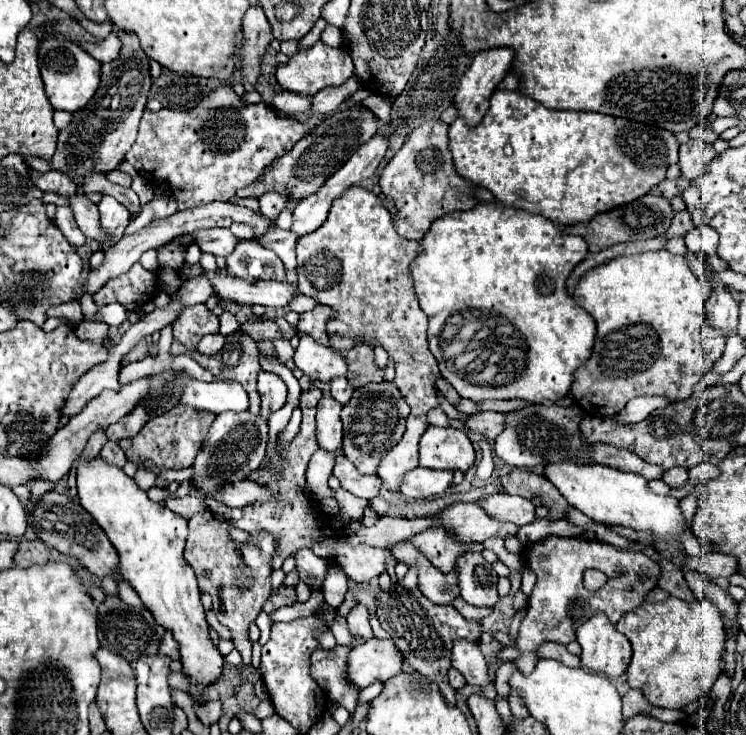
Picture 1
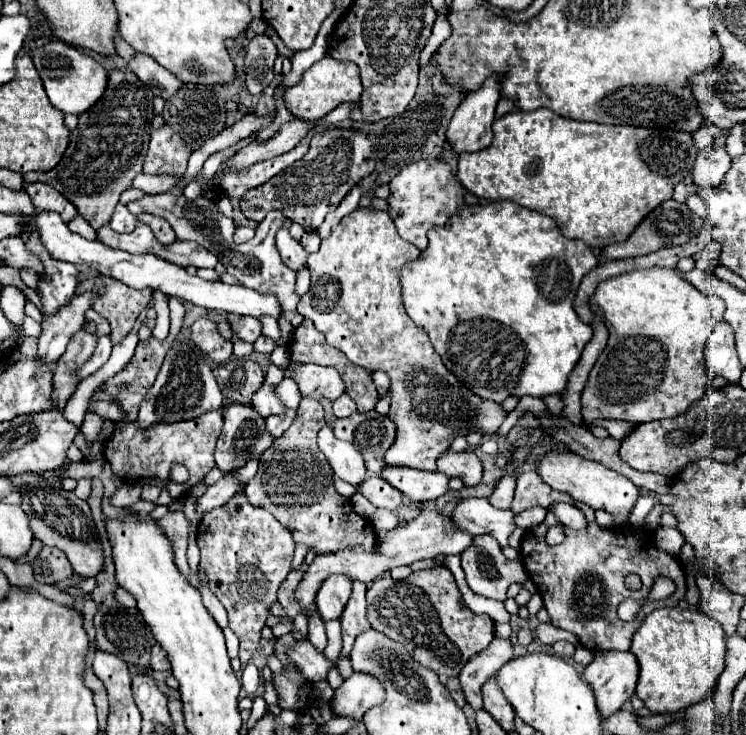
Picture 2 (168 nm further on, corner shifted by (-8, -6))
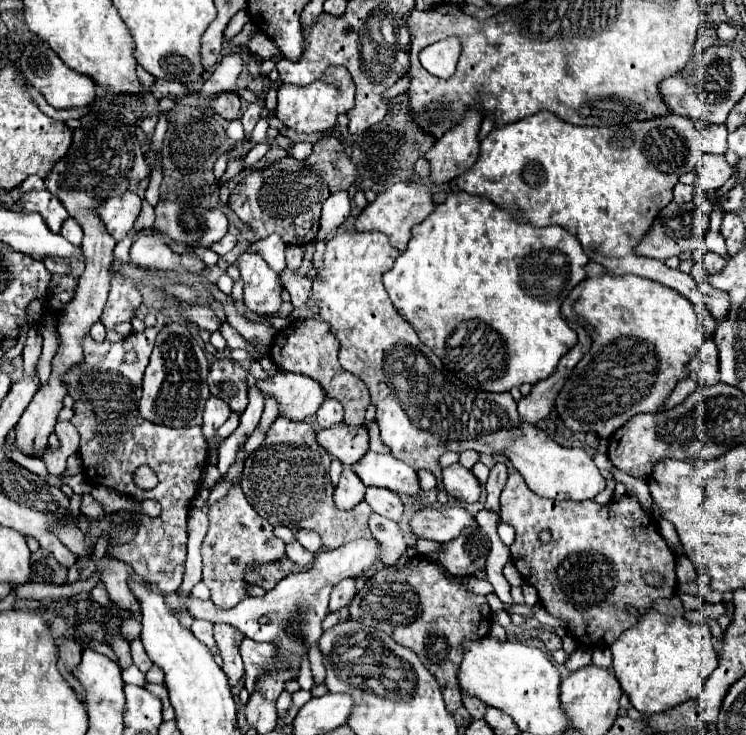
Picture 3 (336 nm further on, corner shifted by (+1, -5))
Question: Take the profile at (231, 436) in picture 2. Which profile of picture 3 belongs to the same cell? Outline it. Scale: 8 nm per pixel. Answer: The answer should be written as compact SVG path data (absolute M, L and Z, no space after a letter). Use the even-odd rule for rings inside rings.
M208 398L206 408L204 408L204 424L202 424L202 432L206 436L206 442L212 446L216 442L216 432L218 428L228 420L228 416L232 414L230 406L226 406L226 402L222 402L220 398Z

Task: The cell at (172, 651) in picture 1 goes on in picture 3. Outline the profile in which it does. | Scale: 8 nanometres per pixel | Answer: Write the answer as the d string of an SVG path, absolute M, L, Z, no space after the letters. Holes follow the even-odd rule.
M134 638L134 640L130 642L130 648L132 648L132 660L134 660L134 664L136 664L142 672L148 672L148 670L152 668L152 660L146 656L142 642L140 642L138 638Z

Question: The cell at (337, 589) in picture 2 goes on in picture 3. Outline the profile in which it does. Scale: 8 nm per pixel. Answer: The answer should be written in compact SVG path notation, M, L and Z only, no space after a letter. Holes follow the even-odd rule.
M346 578L346 580L338 582L330 592L330 604L328 604L330 612L338 612L342 606L350 604L354 594L356 594L356 590L354 590L354 580L352 578Z

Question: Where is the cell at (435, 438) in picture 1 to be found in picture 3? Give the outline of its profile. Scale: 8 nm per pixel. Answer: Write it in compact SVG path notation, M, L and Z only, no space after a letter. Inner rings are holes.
M450 464L442 468L442 482L450 496L462 502L476 502L480 498L478 478L462 464Z

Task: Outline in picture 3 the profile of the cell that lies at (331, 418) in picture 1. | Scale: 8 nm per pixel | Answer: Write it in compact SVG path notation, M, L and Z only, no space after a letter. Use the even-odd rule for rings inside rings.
M344 466L340 482L338 482L336 490L334 490L334 502L336 502L336 506L340 510L348 510L348 508L356 506L364 498L364 492L366 492L364 482L358 476L354 476L354 472L352 472L350 466Z

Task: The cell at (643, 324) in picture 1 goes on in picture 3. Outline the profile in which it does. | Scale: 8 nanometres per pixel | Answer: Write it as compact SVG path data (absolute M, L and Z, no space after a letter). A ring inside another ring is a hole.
M600 274L586 278L572 292L578 292L578 298L572 306L568 300L564 302L562 318L586 326L594 342L590 352L572 370L564 384L564 392L560 390L556 398L556 410L566 428L574 432L596 432L598 436L608 438L632 416L664 410L664 402L672 394L674 386L688 376L686 364L700 350L702 342L714 334L716 320L708 310L706 316L698 316L696 306L672 288L634 274ZM566 308L573 308L572 315L566 313Z

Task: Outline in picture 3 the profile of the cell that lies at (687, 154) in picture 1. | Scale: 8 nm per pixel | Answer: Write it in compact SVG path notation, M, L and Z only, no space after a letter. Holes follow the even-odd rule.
M702 154L702 162L698 166L698 190L716 190L730 178L730 166L724 156L718 154Z

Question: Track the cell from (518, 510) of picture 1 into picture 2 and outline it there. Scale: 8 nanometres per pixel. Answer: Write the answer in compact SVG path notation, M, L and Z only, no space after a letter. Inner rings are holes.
M461 499L451 515L451 521L461 531L467 531L471 535L493 535L501 547L508 545L509 535L515 529L515 513L495 509L487 499Z

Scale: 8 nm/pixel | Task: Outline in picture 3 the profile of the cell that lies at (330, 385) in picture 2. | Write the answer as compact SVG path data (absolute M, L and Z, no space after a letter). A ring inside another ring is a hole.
M278 370L270 380L258 380L256 386L272 394L280 402L280 414L290 420L306 420L306 416L316 414L326 398L322 386L312 378L284 370Z

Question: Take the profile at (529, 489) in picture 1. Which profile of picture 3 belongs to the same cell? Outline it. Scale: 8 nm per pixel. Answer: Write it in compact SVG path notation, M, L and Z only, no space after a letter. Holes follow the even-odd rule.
M512 472L500 496L500 518L516 530L516 540L510 546L514 566L538 590L540 606L566 622L566 630L578 646L608 648L624 630L636 626L638 618L624 612L624 604L632 604L642 614L658 598L674 596L676 558L660 536L656 520L632 496L622 496L606 506L594 500L550 500L534 494L522 476ZM542 528L552 532L548 544L538 540ZM648 570L664 576L662 588L644 584Z

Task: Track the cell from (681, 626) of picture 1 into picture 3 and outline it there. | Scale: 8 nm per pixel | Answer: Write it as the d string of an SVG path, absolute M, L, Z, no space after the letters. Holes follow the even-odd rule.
M650 610L648 614L644 614L640 618L640 622L634 628L622 632L622 636L610 646L610 650L614 656L612 670L614 670L616 678L620 680L622 690L628 694L630 704L638 712L648 714L648 716L674 708L686 700L698 698L698 694L704 688L704 682L718 666L718 656L712 648L712 634L710 634L708 624L694 624L680 616L660 614L658 610Z

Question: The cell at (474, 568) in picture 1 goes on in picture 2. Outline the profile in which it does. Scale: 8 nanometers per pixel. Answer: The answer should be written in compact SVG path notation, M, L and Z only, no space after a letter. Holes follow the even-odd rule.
M479 535L473 539L473 543L461 553L461 567L465 571L465 579L473 593L489 597L489 599L497 599L497 601L507 599L507 587L511 583L523 583L527 579L527 571L523 563L505 559L499 543L491 539L491 535Z

